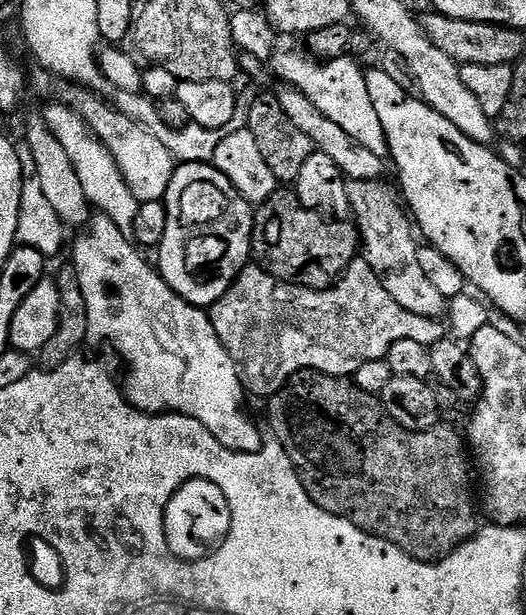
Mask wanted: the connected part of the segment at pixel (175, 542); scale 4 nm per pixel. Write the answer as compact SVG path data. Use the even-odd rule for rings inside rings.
M191 479L174 489L174 495L166 501L164 514L165 544L174 557L185 563L204 560L213 545L224 541L231 524L230 506L223 490L207 479ZM186 488L199 488L185 490Z

